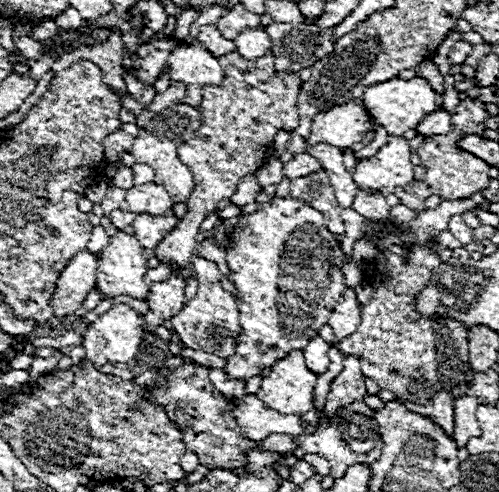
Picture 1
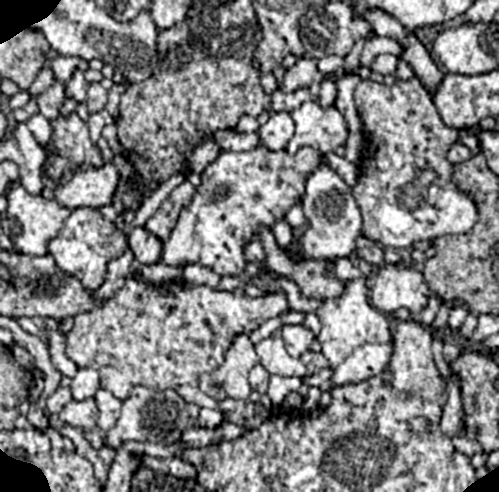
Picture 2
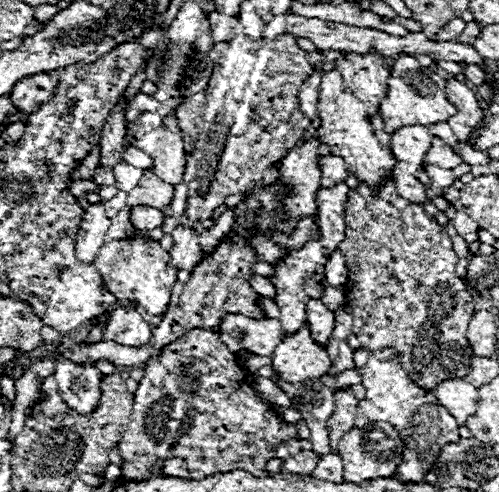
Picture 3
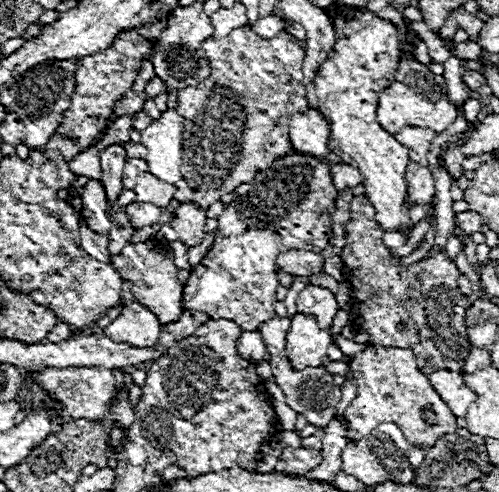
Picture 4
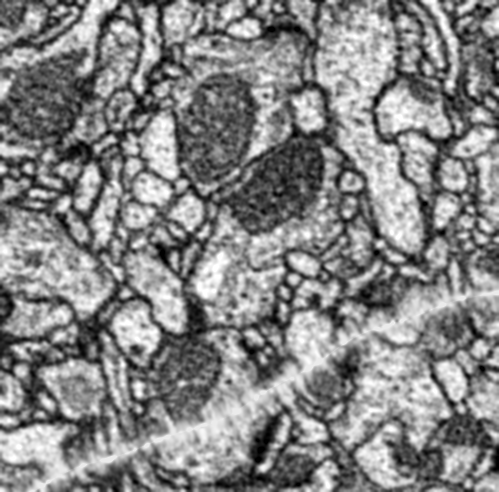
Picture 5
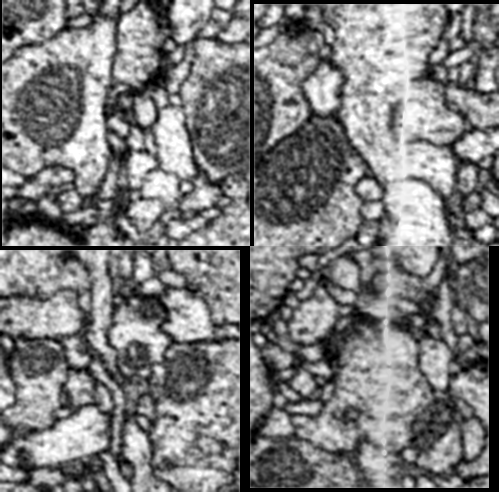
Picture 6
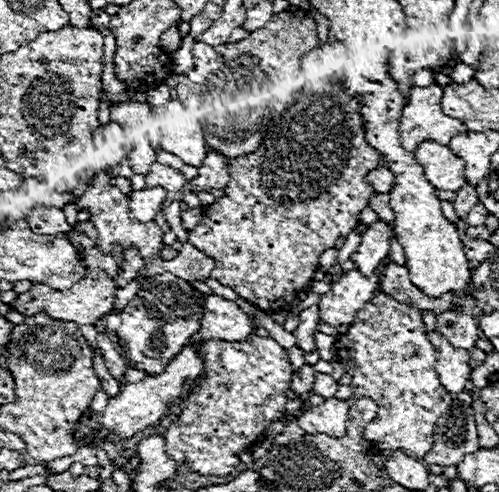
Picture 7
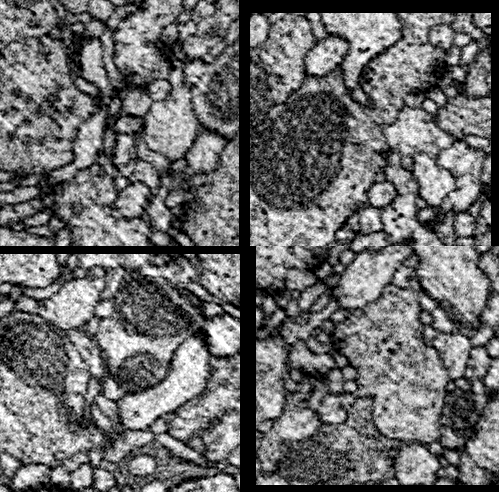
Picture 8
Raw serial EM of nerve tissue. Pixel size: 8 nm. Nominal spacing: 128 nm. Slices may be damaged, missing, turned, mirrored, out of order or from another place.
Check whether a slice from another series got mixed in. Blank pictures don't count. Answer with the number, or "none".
none

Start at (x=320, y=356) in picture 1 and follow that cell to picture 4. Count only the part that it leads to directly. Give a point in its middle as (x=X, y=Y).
(x=323, y=304)

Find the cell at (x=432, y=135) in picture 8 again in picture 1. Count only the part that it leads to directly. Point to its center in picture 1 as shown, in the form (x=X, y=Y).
(x=399, y=105)

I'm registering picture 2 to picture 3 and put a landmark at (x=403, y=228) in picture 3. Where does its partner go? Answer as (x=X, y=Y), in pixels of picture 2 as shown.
(x=136, y=141)

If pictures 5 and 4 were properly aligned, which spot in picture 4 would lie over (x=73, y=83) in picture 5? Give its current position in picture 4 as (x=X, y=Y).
(x=78, y=81)

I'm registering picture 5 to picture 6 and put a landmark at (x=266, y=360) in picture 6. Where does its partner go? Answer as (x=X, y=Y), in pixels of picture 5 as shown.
(x=272, y=363)

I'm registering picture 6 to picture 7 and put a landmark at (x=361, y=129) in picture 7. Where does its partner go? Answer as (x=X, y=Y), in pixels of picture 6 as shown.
(x=361, y=139)

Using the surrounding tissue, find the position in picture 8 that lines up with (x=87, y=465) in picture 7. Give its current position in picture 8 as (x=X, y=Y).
(x=72, y=475)

